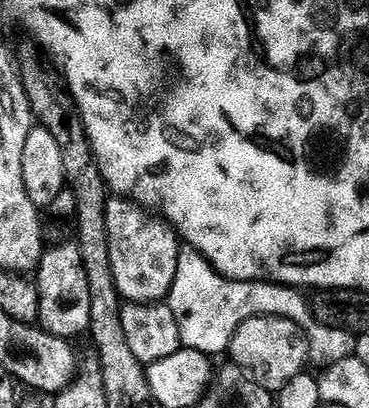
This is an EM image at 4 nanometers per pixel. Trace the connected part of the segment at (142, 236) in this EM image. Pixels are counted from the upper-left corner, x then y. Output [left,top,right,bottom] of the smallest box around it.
[105,196,183,303]

